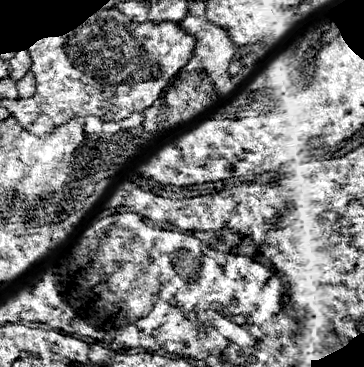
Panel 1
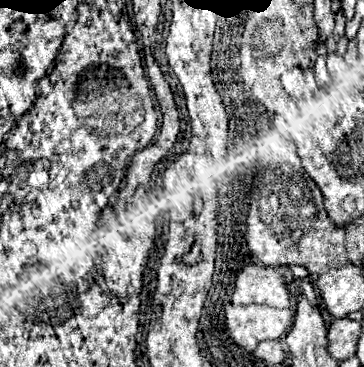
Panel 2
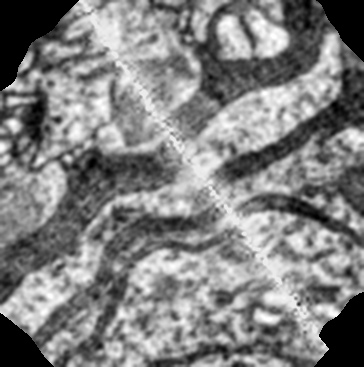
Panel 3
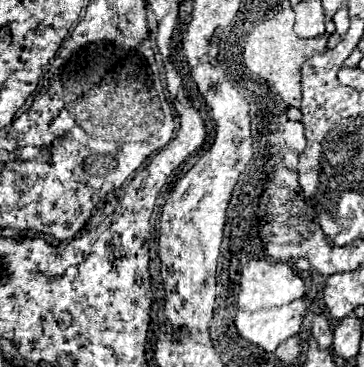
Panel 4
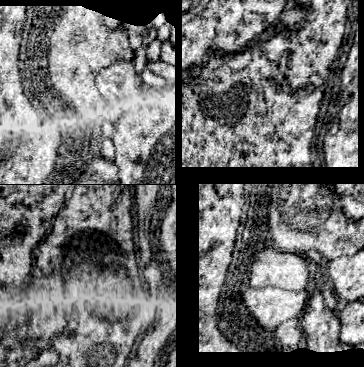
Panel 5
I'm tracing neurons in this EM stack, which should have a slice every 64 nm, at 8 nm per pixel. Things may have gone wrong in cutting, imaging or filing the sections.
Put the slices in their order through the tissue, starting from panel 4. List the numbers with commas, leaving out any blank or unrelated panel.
4, 1, 5, 2, 3

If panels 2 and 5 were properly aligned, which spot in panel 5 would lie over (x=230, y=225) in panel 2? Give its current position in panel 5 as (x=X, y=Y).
(x=245, y=217)

